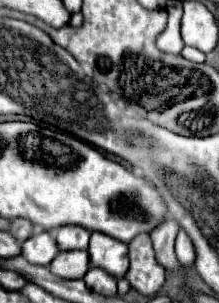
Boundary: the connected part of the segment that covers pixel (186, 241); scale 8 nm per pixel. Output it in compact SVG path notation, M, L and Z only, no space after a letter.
M180 228L178 238L176 238L176 256L178 256L178 260L180 260L184 266L194 266L196 250L194 250L194 244L192 244L190 236L188 236L182 228Z

